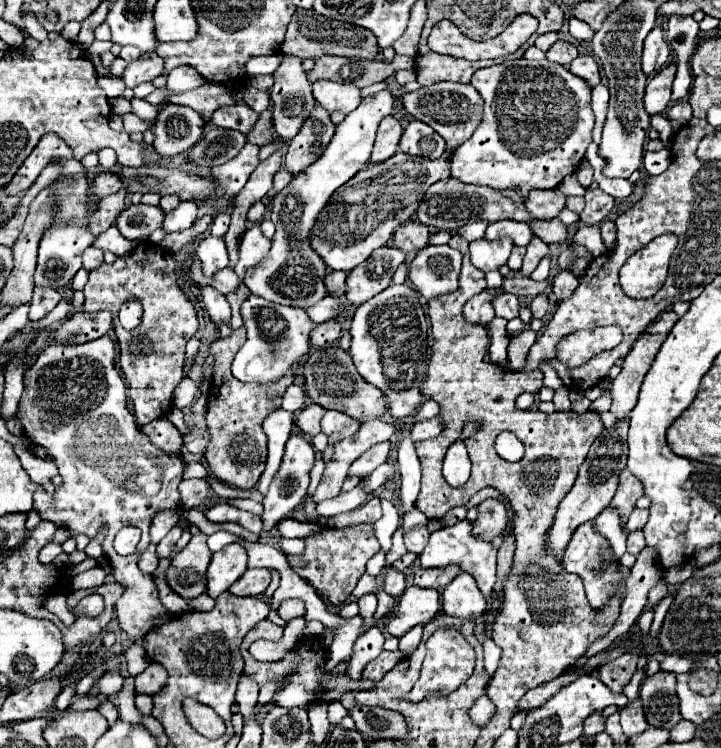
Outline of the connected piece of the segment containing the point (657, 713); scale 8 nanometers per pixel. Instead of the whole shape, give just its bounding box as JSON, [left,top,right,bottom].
[640,671,682,729]

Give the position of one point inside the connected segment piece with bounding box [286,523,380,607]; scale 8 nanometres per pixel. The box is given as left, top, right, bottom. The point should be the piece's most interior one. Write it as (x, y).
(333, 560)

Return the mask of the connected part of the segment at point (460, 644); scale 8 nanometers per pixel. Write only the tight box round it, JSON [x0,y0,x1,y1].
[407,629,474,703]

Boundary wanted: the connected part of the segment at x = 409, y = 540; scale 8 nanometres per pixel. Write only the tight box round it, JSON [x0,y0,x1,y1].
[404,526,430,555]

